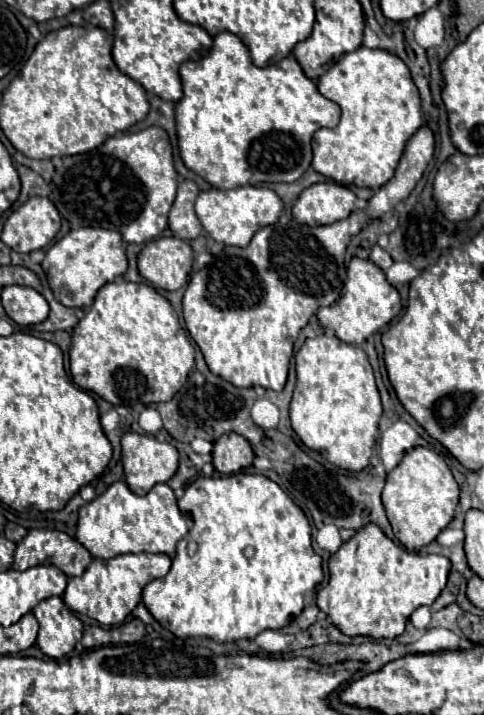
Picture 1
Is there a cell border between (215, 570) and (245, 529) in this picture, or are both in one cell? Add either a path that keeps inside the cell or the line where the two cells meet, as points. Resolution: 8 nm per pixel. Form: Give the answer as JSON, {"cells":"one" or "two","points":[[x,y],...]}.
{"cells":"one","points":[[218,570]]}

